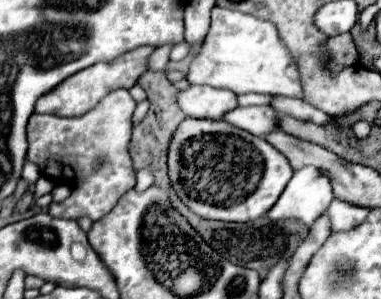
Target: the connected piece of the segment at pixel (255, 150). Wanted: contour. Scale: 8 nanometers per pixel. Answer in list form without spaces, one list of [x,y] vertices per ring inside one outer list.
[[[185,118],[167,152],[169,182],[191,212],[207,220],[251,222],[271,210],[293,170],[287,158],[269,142],[225,120]]]

